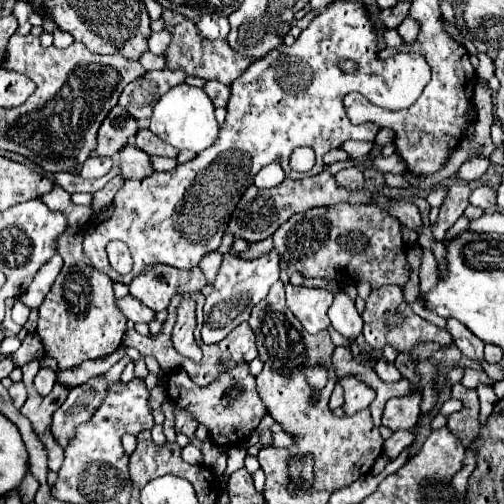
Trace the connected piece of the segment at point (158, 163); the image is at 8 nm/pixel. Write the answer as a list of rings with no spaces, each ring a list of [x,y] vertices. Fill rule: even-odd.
[[[150,157],[150,161],[156,171],[170,171],[176,165],[176,159],[170,159],[170,157]]]

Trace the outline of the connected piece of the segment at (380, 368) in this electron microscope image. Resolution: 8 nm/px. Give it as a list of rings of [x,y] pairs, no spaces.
[[[380,359],[380,361],[376,363],[376,373],[378,373],[378,377],[380,377],[382,381],[386,381],[386,383],[396,383],[396,381],[402,379],[400,371],[398,371],[394,365],[386,363],[384,359]]]

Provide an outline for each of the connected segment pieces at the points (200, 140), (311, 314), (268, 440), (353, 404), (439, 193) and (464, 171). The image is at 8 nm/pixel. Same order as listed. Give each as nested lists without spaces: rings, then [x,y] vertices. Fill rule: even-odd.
[[[182,83],[170,89],[170,93],[166,93],[154,105],[154,113],[150,117],[150,131],[176,149],[188,149],[192,153],[200,153],[216,143],[220,125],[214,117],[214,105],[210,97],[204,93],[204,89],[188,87],[186,83]]]
[[[286,285],[286,303],[308,333],[318,333],[330,327],[326,311],[332,305],[332,301],[334,295],[326,289]]]
[[[266,415],[266,417],[260,421],[260,425],[258,425],[258,433],[260,433],[260,443],[262,443],[262,447],[270,447],[270,445],[272,445],[272,431],[270,431],[272,425],[274,425],[274,419],[272,419],[270,415]]]
[[[354,377],[340,379],[340,385],[344,387],[344,413],[346,415],[354,415],[366,409],[374,401],[374,391],[366,387],[364,383],[356,381]]]
[[[440,186],[436,190],[432,190],[424,196],[425,200],[428,202],[431,208],[440,207],[442,205],[444,197],[446,197],[446,193],[448,192],[448,188],[445,186]]]
[[[474,157],[474,159],[466,161],[466,163],[458,169],[456,179],[458,179],[458,181],[474,183],[474,181],[478,181],[478,179],[486,173],[488,167],[490,167],[490,161],[488,161],[486,157]]]

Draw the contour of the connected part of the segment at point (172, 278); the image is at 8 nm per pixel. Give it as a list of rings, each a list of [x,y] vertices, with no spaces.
[[[156,265],[154,269],[134,277],[128,287],[130,295],[140,299],[150,309],[164,311],[168,309],[170,299],[178,291],[182,293],[202,291],[206,287],[206,277],[200,269],[180,271],[180,269],[170,269],[168,265]]]

